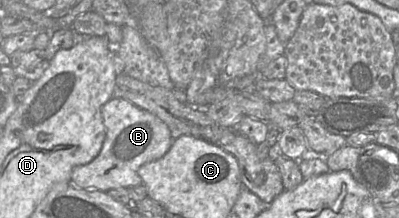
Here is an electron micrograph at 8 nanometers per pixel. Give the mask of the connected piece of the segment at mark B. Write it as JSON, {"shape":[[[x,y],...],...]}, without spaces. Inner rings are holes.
{"shape":[[[112,97],[103,105],[101,113],[106,135],[100,153],[90,163],[74,167],[71,183],[77,188],[102,192],[142,185],[138,169],[146,163],[161,158],[172,146],[174,139],[168,126],[128,100],[116,97]]]}

